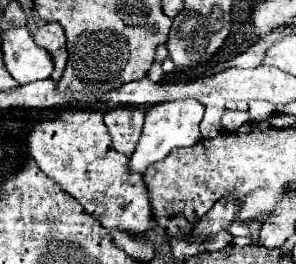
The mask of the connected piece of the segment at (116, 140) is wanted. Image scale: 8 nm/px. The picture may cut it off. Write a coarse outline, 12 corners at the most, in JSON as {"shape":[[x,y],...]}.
{"shape":[[111,108],[113,146],[131,156],[143,130],[141,108]]}

